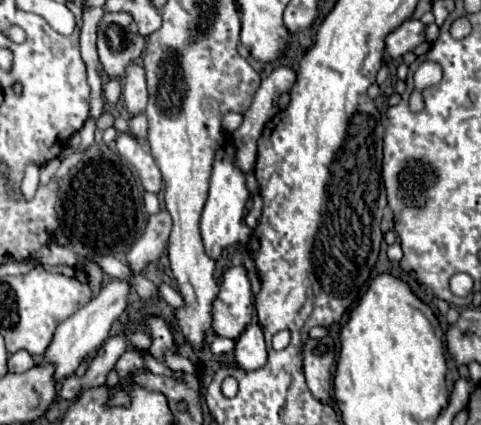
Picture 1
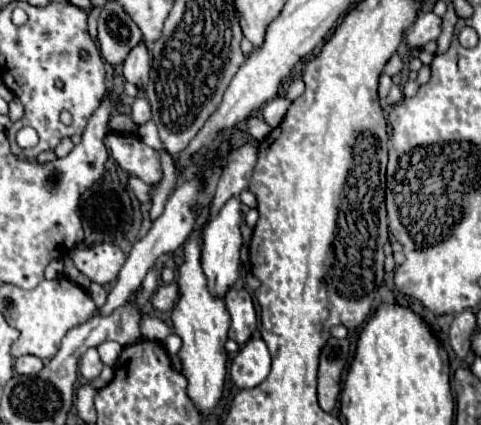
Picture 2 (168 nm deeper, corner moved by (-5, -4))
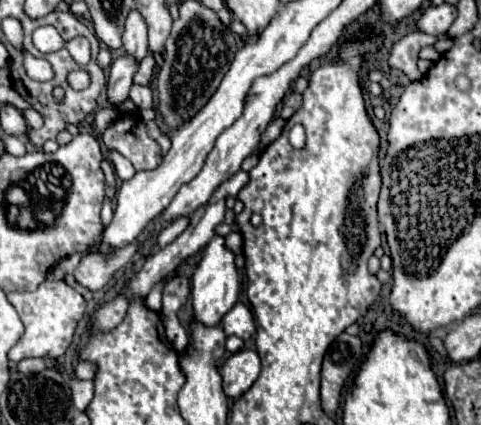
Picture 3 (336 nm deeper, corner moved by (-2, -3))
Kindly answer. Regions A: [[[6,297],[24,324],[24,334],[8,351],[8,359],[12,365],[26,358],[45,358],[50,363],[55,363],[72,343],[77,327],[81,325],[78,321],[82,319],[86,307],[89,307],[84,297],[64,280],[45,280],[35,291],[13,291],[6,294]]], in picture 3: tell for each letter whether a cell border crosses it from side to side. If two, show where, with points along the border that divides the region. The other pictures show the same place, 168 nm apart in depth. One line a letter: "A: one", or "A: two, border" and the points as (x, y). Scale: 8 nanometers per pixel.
A: one

